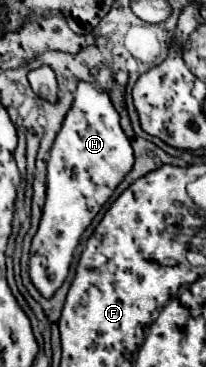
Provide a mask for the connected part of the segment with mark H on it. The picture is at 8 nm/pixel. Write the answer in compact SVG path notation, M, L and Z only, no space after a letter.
M81 80L75 90L73 104L65 114L63 126L49 152L47 198L39 230L31 244L29 276L45 298L51 298L65 282L81 234L121 184L121 180L129 174L133 160L131 142L119 126L119 114L111 104L109 94L95 82Z

